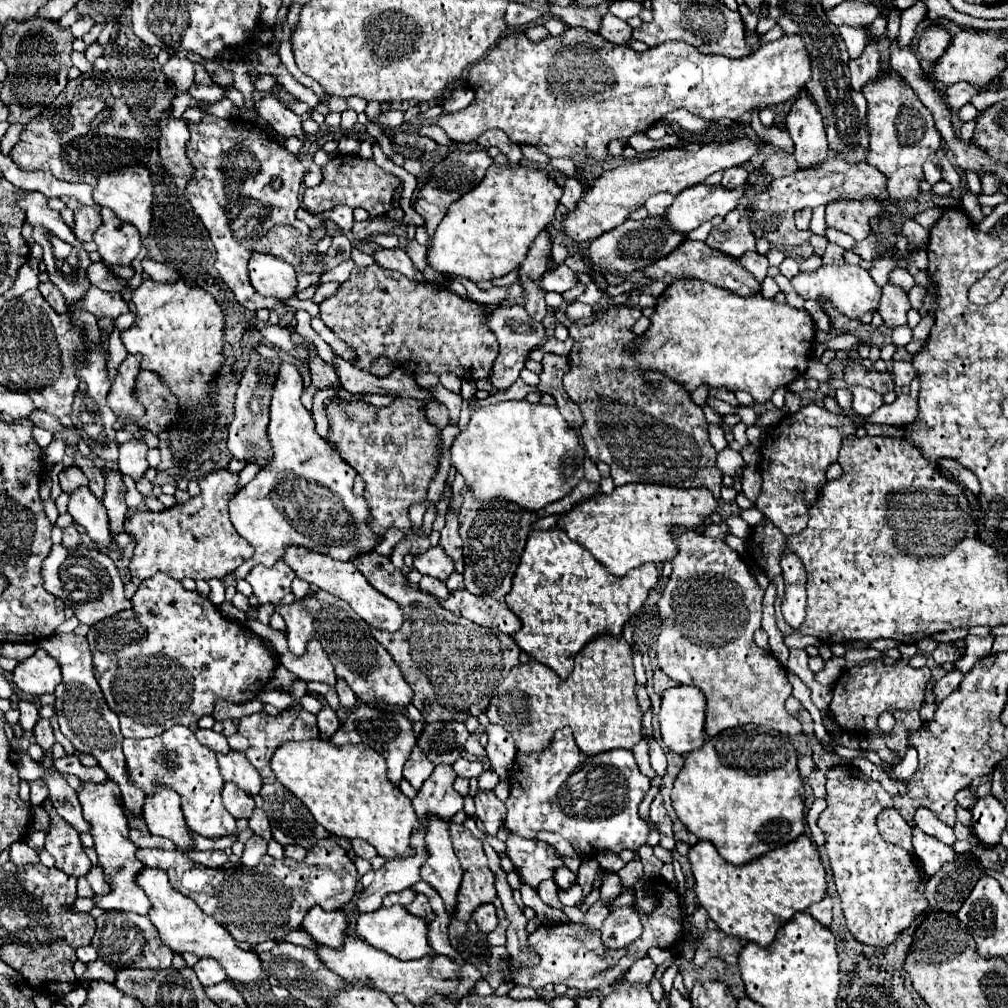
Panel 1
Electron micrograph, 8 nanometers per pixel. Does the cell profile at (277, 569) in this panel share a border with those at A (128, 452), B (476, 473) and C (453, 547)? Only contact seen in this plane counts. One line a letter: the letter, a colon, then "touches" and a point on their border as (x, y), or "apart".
A: apart
B: apart
C: apart

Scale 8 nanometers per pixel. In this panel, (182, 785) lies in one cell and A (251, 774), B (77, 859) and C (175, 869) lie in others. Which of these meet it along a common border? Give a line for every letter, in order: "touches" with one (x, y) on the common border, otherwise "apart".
A: touches (218, 768)
B: apart
C: apart

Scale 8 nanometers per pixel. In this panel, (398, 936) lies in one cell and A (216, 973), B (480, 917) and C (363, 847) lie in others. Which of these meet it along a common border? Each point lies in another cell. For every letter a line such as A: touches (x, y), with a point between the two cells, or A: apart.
A: apart
B: apart
C: apart

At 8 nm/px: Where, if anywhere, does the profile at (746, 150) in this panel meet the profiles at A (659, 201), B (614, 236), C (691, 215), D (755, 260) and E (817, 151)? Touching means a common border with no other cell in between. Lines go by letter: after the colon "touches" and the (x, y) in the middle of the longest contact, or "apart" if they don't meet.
A: touches (660, 192)
B: touches (611, 229)
C: touches (688, 187)
D: apart
E: apart

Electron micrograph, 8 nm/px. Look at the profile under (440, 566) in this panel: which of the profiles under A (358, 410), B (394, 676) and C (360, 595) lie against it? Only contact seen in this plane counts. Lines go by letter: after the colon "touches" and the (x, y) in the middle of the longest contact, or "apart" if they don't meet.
A: touches (422, 552)
B: apart
C: apart

